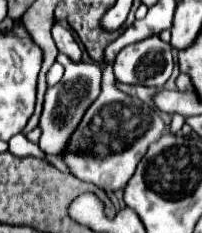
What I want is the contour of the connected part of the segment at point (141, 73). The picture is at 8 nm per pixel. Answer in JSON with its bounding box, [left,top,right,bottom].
[114,37,172,87]

